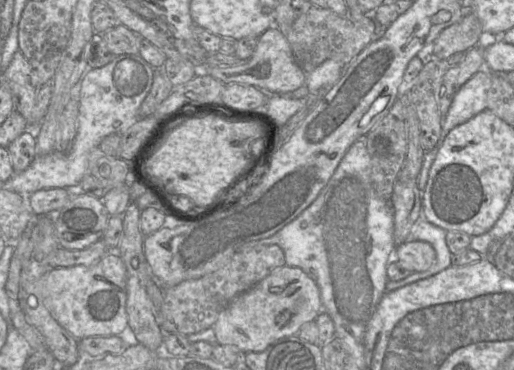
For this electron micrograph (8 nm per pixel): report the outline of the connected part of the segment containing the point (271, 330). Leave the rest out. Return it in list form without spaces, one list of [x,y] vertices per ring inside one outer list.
[[[284,265],[233,299],[220,312],[212,328],[219,345],[235,347],[242,354],[262,352],[281,338],[297,335],[301,326],[314,321],[321,310],[315,281],[301,268]]]

